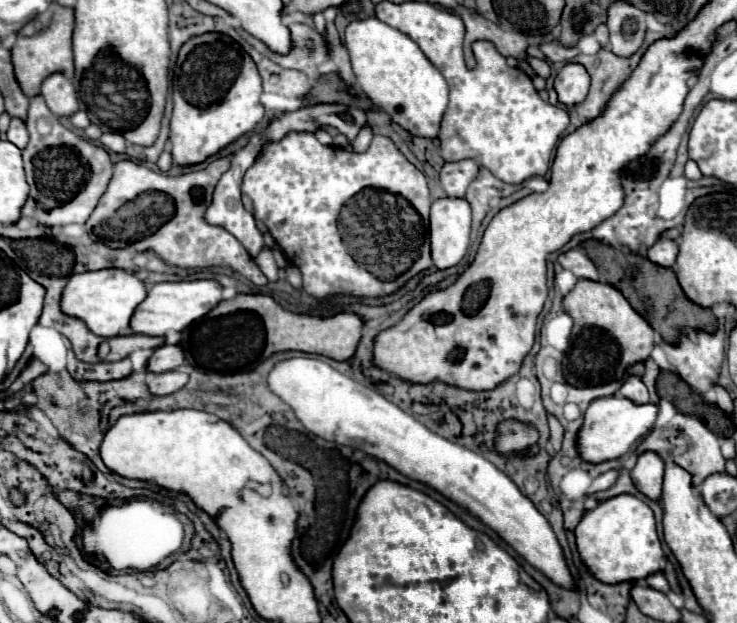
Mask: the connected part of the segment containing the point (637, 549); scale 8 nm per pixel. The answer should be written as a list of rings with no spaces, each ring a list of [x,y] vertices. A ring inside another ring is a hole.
[[[631,494],[613,496],[599,502],[597,508],[585,512],[583,520],[575,528],[575,540],[583,564],[597,580],[605,584],[647,578],[661,568],[663,550],[657,536],[653,510],[643,500]]]

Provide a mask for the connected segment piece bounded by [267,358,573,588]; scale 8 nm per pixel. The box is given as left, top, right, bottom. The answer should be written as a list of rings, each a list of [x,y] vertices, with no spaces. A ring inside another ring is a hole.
[[[315,358],[283,360],[271,370],[267,382],[271,392],[295,410],[297,418],[309,432],[335,444],[359,448],[365,454],[389,464],[403,476],[431,486],[447,500],[477,516],[549,580],[559,586],[573,588],[573,578],[565,564],[563,550],[549,522],[533,506],[533,502],[519,492],[515,482],[489,460],[461,444],[433,434],[427,426],[417,422],[417,418],[381,396],[377,390],[337,372],[327,362]]]

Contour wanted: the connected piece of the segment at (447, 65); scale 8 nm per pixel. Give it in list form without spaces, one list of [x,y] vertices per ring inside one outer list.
[[[379,2],[375,6],[375,18],[381,22],[397,28],[399,32],[407,34],[417,46],[423,50],[427,60],[445,76],[449,84],[449,106],[441,122],[441,134],[439,134],[439,148],[441,158],[445,162],[459,162],[465,158],[477,160],[483,168],[487,168],[491,174],[495,174],[499,180],[507,184],[521,184],[523,180],[531,176],[545,176],[549,170],[553,148],[557,146],[561,134],[565,132],[569,124],[569,116],[565,110],[547,104],[539,98],[537,90],[533,88],[531,78],[519,70],[511,68],[505,62],[505,56],[497,52],[497,48],[487,40],[473,42],[473,54],[477,60],[475,70],[467,70],[463,60],[463,36],[465,36],[465,24],[461,16],[447,12],[443,8],[435,8],[429,2],[405,2],[405,4],[393,4],[393,2]]]

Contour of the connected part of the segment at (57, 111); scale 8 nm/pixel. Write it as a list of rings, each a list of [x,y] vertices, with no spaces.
[[[51,74],[49,78],[45,78],[41,96],[55,116],[73,116],[79,110],[77,92],[71,80],[67,80],[63,74]]]

